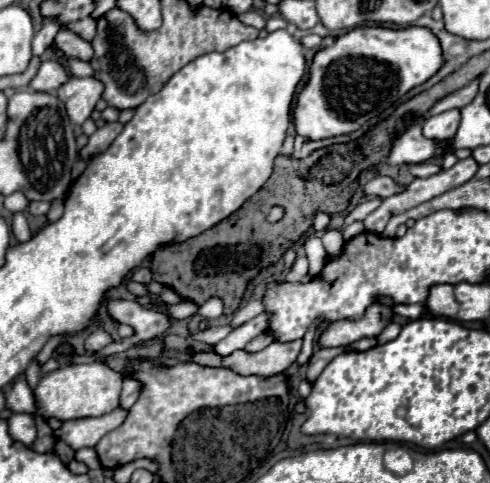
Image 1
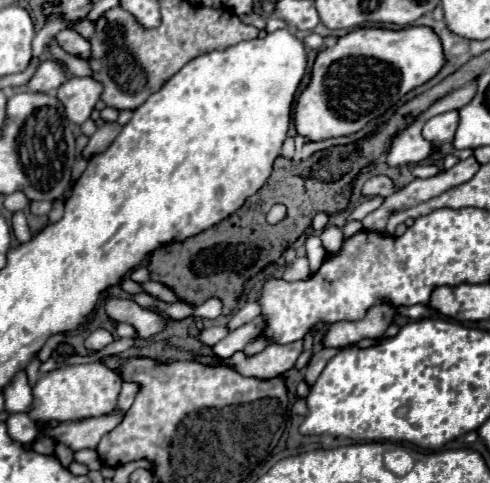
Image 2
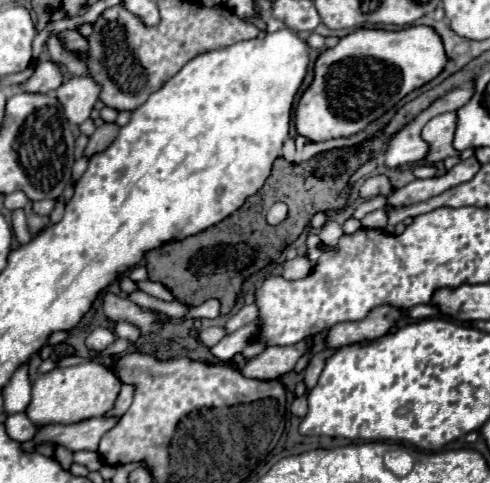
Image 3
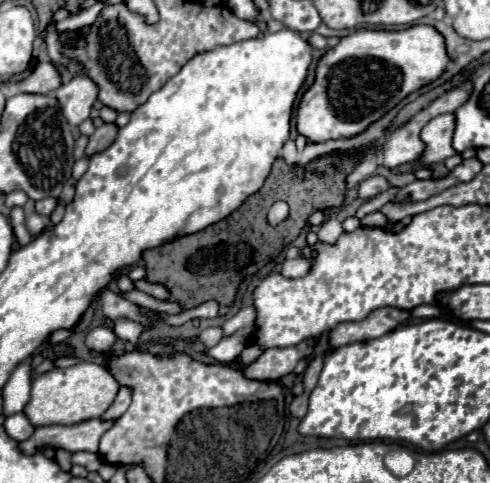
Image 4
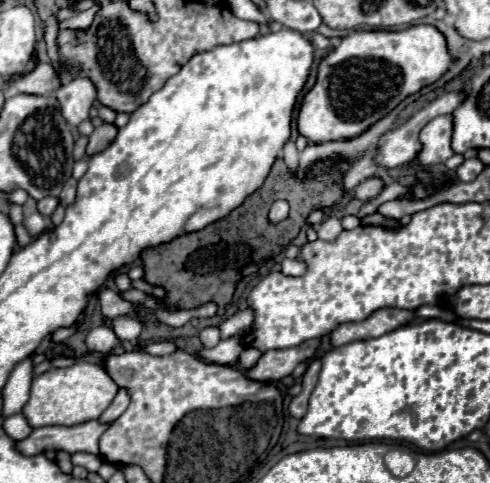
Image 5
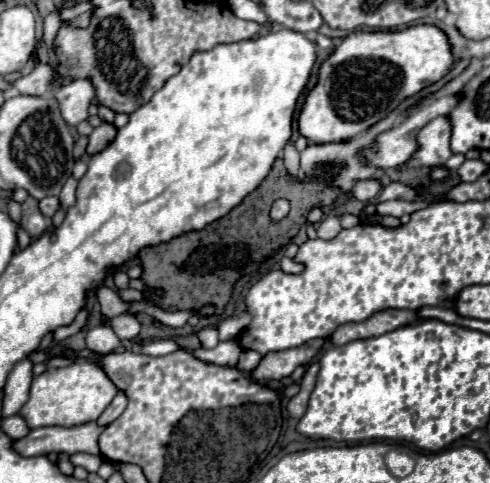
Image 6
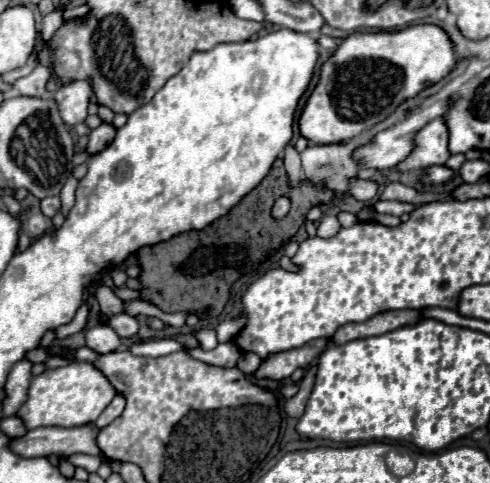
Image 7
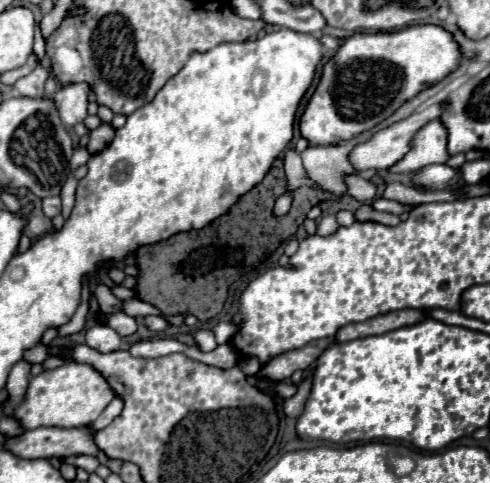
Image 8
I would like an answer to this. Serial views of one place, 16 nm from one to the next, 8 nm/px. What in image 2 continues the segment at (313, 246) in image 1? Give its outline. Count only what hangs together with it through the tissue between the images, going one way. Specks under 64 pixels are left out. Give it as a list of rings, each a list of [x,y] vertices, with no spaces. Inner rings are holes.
[[[308,236],[306,254],[308,254],[308,260],[310,260],[310,272],[316,274],[322,266],[322,260],[324,260],[324,246],[322,246],[318,236]]]

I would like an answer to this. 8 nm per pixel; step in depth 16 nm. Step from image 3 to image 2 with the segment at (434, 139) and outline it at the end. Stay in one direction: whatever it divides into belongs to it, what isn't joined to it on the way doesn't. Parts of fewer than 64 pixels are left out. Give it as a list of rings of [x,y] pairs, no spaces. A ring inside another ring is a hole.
[[[450,110],[444,114],[438,114],[434,118],[430,118],[424,128],[422,128],[422,136],[426,140],[432,140],[434,146],[440,148],[438,154],[434,154],[432,158],[444,158],[447,155],[454,155],[459,160],[465,160],[473,155],[472,149],[456,150],[452,148],[452,136],[456,134],[458,128],[458,110]]]

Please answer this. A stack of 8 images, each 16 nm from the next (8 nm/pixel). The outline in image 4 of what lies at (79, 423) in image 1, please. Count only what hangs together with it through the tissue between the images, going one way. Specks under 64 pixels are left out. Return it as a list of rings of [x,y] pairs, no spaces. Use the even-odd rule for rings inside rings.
[[[92,418],[92,420],[84,420],[70,426],[62,426],[62,424],[42,426],[42,428],[36,428],[32,438],[28,438],[26,442],[20,442],[20,448],[24,448],[24,452],[36,452],[40,446],[66,448],[70,452],[78,452],[78,450],[98,452],[100,436],[106,430],[110,430],[114,422],[116,420]]]

